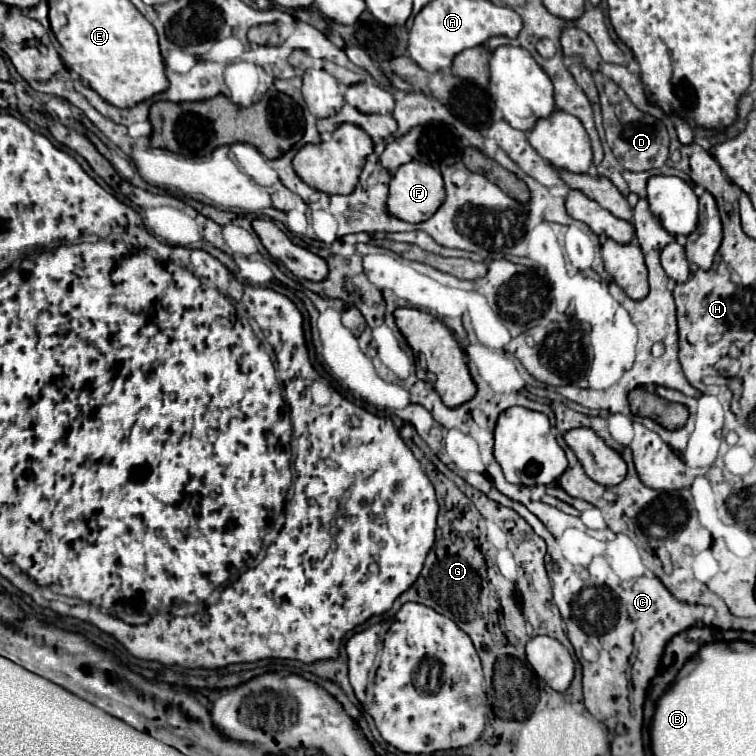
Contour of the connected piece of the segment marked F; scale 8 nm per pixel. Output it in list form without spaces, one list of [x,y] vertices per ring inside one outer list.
[[[420,161],[406,163],[392,175],[392,181],[389,183],[388,211],[406,223],[428,221],[444,203],[444,199],[446,199],[446,191],[444,191],[442,175],[438,169],[434,169],[428,163],[420,163]]]

